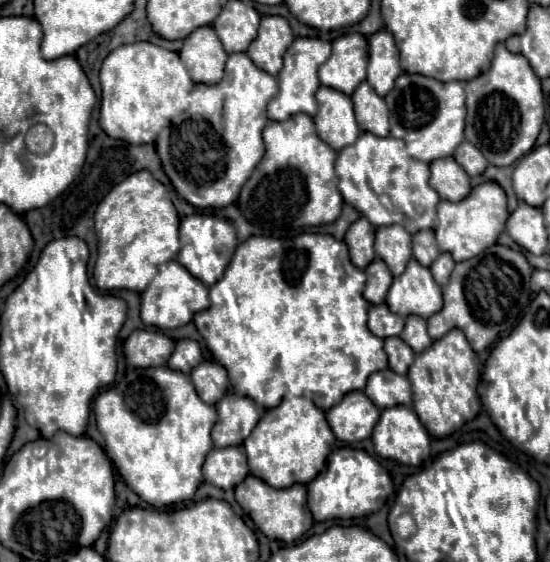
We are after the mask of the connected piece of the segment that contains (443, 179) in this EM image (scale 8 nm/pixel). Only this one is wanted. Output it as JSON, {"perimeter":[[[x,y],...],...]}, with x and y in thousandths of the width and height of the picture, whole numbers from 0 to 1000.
{"perimeter":[[[820,278],[798,281],[798,285],[784,288],[780,295],[784,295],[780,327],[802,352],[831,359],[853,345],[853,338],[856,338],[853,313]]]}

